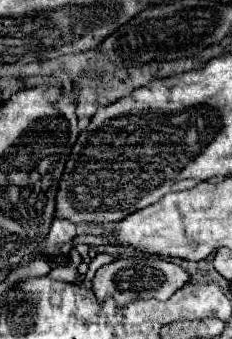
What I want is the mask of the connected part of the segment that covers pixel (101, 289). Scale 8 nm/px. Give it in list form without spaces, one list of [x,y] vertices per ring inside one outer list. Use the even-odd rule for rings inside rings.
[[[133,252],[123,258],[117,258],[107,266],[101,266],[93,278],[93,292],[99,302],[105,302],[105,298],[111,296],[119,306],[125,306],[139,298],[169,300],[179,288],[183,288],[189,282],[189,278],[191,276],[183,266],[167,258],[159,258],[157,254],[147,254],[147,252]]]

